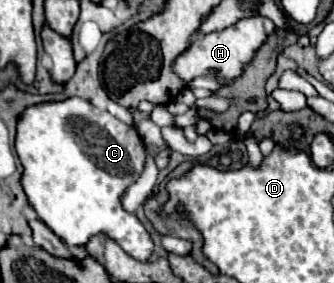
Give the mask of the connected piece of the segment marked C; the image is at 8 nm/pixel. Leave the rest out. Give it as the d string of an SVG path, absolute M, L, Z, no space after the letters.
M64 98L58 102L40 102L24 108L16 122L16 154L22 162L20 184L28 196L28 202L36 210L38 218L68 246L78 248L94 234L108 234L116 240L126 254L136 260L148 260L152 254L152 238L140 224L136 214L128 214L122 208L120 196L140 176L144 168L144 142L134 126L124 124L106 110L96 108L84 98Z

